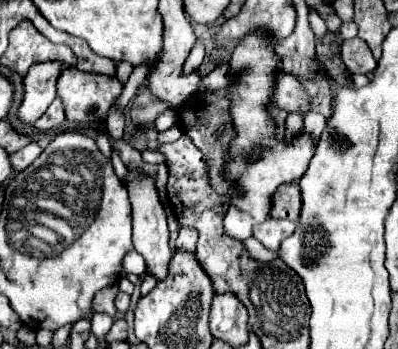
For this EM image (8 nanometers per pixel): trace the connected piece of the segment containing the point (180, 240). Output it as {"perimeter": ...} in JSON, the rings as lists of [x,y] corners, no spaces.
{"perimeter":[[[181,227],[175,245],[177,245],[179,249],[185,249],[185,251],[195,251],[195,243],[197,243],[197,233],[195,233],[195,229],[191,229],[191,227]]]}

